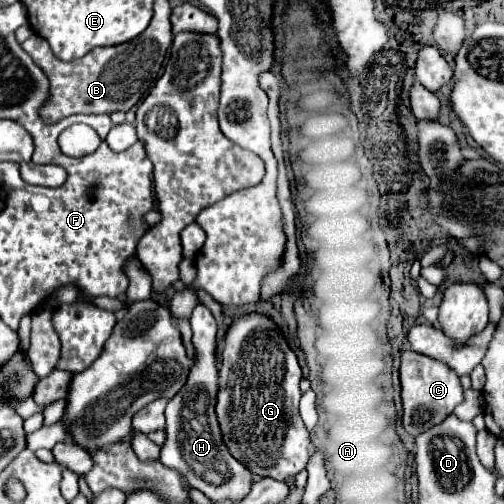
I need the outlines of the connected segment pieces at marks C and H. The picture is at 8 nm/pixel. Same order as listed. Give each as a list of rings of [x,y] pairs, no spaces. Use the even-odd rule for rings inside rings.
[[[402,352],[400,356],[400,386],[402,386],[402,426],[408,434],[418,436],[424,430],[446,420],[452,410],[464,400],[458,374],[440,360],[428,358],[418,352]]]
[[[198,306],[192,316],[192,344],[194,366],[184,388],[168,400],[166,406],[166,442],[160,450],[160,462],[166,468],[180,472],[188,484],[204,492],[210,500],[240,500],[252,486],[252,474],[244,468],[224,446],[222,432],[216,418],[218,368],[216,368],[216,334],[218,324],[206,306]]]

